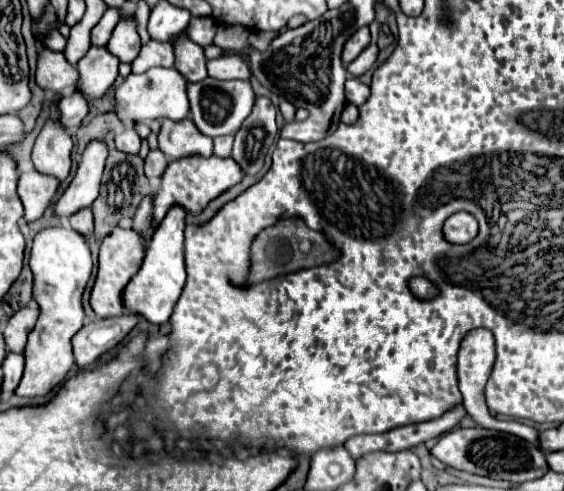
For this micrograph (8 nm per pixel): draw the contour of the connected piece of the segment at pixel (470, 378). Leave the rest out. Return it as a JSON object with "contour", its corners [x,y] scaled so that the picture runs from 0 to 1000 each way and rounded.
{"contour":[[[849,668],[849,672],[835,672],[814,709],[814,737],[810,737],[810,766],[814,766],[814,794],[821,802],[821,831],[828,839],[828,847],[835,847],[842,855],[846,868],[856,872],[874,872],[874,876],[888,876],[888,880],[902,880],[913,888],[924,888],[927,896],[938,900],[952,900],[952,880],[941,868],[931,868],[924,859],[913,855],[881,855],[878,847],[871,847],[863,823],[860,823],[860,807],[856,807],[856,790],[860,778],[874,754],[874,737],[878,737],[878,697],[874,697],[874,680],[867,680],[867,672]]]}

